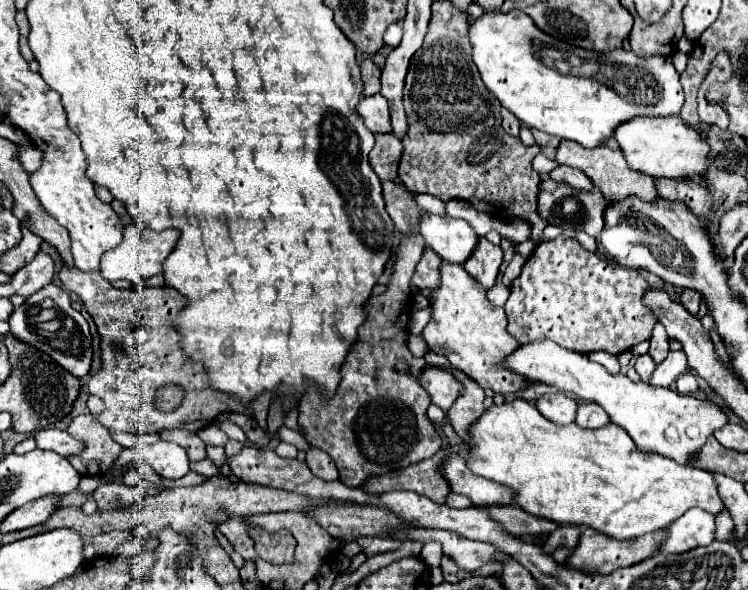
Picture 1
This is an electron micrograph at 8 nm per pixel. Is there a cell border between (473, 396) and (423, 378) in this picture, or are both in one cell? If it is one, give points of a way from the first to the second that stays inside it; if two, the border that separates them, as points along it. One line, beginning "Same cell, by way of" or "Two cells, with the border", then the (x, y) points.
Two cells, with the border (445, 368), (461, 386), (459, 397), (453, 402), (453, 405), (447, 412)

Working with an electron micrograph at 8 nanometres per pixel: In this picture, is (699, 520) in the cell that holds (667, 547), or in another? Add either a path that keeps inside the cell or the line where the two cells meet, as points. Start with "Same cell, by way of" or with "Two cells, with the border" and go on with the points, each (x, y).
Same cell, by way of (684, 532)

